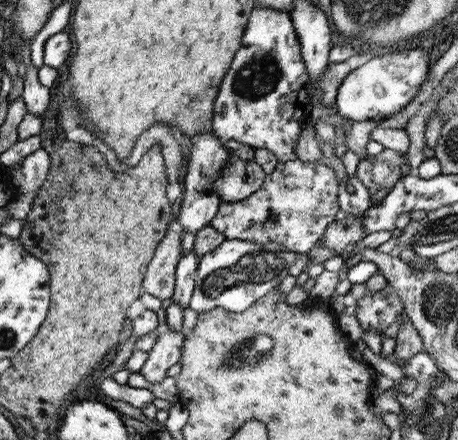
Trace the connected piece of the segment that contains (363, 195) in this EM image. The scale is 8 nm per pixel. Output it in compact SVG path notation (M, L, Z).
M348 175L348 184L340 185L339 208L345 216L364 216L372 207L371 196L367 187L355 176Z

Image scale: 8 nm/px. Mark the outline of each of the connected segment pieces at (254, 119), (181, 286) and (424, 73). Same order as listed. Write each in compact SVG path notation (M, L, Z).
M260 8L251 12L247 32L244 32L243 45L236 52L235 61L224 78L219 95L215 100L211 131L221 139L237 140L254 150L266 148L276 155L278 162L296 160L296 144L302 133L303 125L312 116L312 101L308 92L309 75L304 60L300 56L300 42L295 31L294 21L288 12L274 8Z
M190 250L190 252L181 255L176 267L175 288L172 300L178 301L184 309L189 307L194 286L196 286L198 262L200 262L200 256Z
M417 47L396 49L391 54L374 57L366 63L358 60L338 88L335 107L343 118L353 122L382 122L385 117L398 114L416 98L420 87L428 80L433 65L430 54Z

